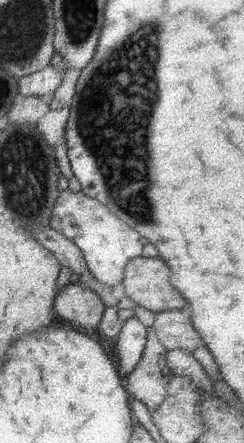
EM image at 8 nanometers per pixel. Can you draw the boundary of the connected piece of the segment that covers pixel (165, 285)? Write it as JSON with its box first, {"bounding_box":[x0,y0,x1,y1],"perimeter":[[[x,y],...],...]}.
{"bounding_box":[122,256,188,314],"perimeter":[[[139,256],[127,262],[122,284],[125,287],[126,295],[132,301],[155,314],[163,310],[181,310],[188,305],[187,299],[173,287],[169,281],[169,276],[171,276],[171,269],[167,267],[165,261],[161,261],[159,257]]]}

